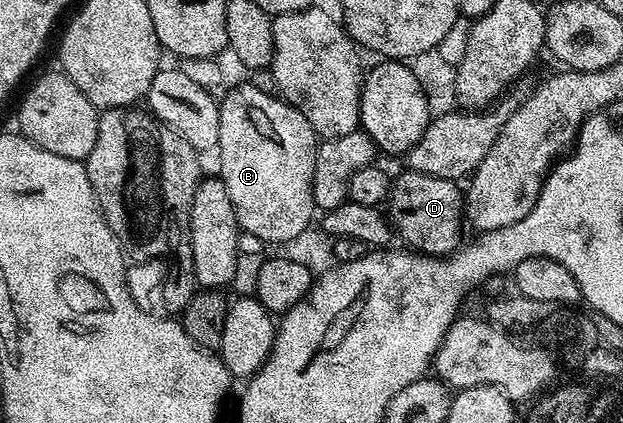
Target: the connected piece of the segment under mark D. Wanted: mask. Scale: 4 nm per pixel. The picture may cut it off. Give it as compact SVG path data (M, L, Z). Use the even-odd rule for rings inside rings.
M411 170L393 179L392 189L388 191L386 215L395 235L405 240L409 249L425 256L447 258L461 247L460 220L465 219L464 196L462 188L455 180L438 178Z

